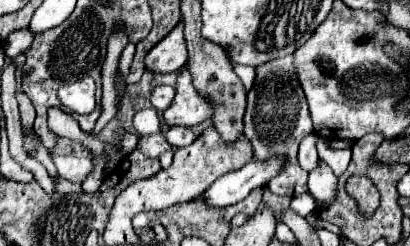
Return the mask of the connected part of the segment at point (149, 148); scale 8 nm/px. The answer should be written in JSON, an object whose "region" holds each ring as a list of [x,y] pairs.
{"region":[[[153,134],[153,136],[143,136],[143,138],[139,138],[137,148],[139,148],[143,154],[151,156],[151,158],[159,158],[165,150],[171,150],[171,152],[177,150],[177,146],[171,146],[171,144],[163,138],[163,134]]]}

